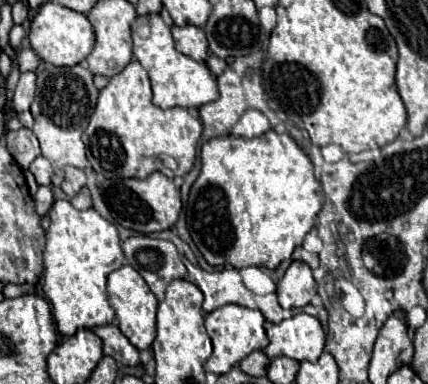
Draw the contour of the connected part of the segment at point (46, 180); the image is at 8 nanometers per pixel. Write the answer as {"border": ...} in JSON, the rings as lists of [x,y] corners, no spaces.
{"border":[[[36,157],[30,165],[30,173],[36,177],[36,183],[38,185],[50,185],[50,179],[52,179],[52,165],[48,159],[44,157]]]}

